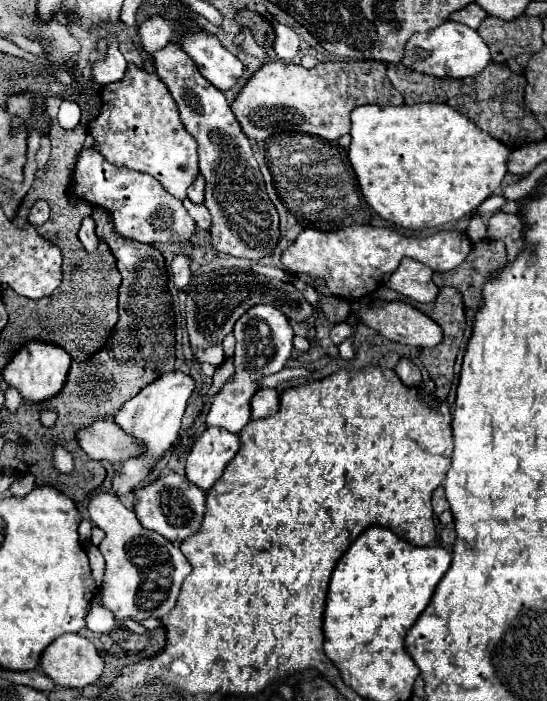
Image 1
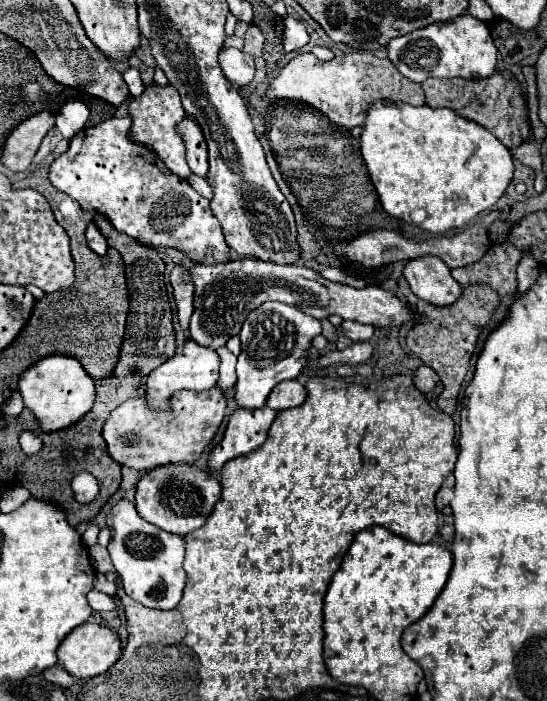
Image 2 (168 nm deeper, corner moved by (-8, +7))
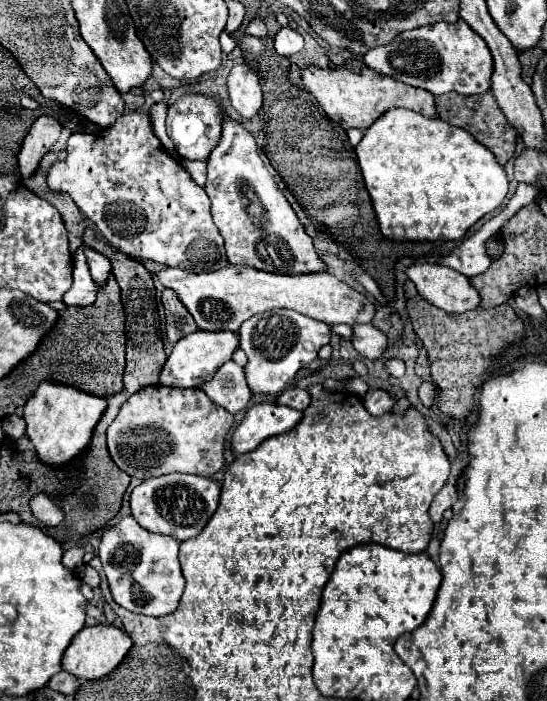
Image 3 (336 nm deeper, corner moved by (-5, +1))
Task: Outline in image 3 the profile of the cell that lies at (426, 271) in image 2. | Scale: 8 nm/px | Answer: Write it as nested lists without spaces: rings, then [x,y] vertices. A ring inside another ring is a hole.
[[[415,263],[407,269],[407,275],[429,303],[447,313],[465,313],[481,307],[481,295],[471,285],[471,279],[455,269],[451,271],[435,263]]]

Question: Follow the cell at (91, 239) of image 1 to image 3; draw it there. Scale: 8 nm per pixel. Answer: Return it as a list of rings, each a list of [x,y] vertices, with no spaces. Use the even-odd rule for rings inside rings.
[[[85,247],[85,257],[87,257],[87,263],[89,263],[89,269],[91,269],[91,275],[93,275],[93,281],[103,287],[111,275],[111,263],[109,259],[105,259],[105,255]]]

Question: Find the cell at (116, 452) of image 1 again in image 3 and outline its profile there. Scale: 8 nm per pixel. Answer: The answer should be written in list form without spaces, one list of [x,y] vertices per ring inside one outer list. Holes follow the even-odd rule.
[[[151,385],[133,393],[119,409],[115,421],[107,429],[109,455],[119,469],[131,477],[149,479],[167,473],[191,473],[201,477],[213,477],[225,465],[223,449],[235,417],[213,403],[201,389],[181,389],[169,385]]]

